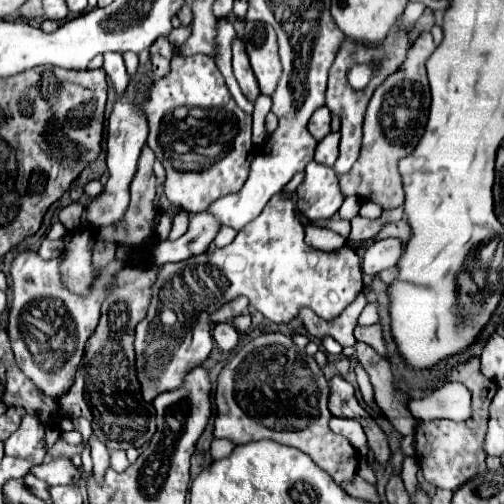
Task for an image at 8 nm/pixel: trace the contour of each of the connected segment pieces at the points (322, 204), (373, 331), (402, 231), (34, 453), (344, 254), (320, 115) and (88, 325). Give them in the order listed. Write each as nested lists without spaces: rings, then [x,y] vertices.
[[[311,162],[305,168],[305,180],[297,188],[297,208],[309,218],[331,218],[343,204],[339,178],[333,168]]]
[[[373,324],[373,326],[357,326],[355,328],[355,338],[369,344],[373,350],[377,350],[377,354],[387,356],[387,346],[383,340],[383,330],[381,324]]]
[[[403,218],[403,220],[395,222],[395,224],[383,226],[383,230],[377,234],[377,238],[387,238],[387,236],[395,236],[395,238],[401,238],[403,242],[407,242],[409,236],[411,236],[411,228],[407,226],[407,220]]]
[[[27,414],[19,430],[7,438],[5,454],[17,458],[33,458],[37,464],[41,464],[47,454],[47,450],[43,450],[41,446],[43,434],[45,434],[43,422],[39,422],[39,418],[35,418],[33,414]]]
[[[277,194],[269,200],[263,212],[237,234],[237,238],[229,246],[213,248],[205,254],[191,256],[183,262],[163,266],[153,284],[153,300],[149,312],[145,320],[137,324],[135,330],[137,380],[141,384],[141,394],[143,398],[147,398],[147,402],[153,402],[161,392],[177,390],[179,386],[183,386],[183,378],[195,366],[201,366],[209,358],[209,352],[213,348],[209,314],[219,310],[223,304],[231,302],[237,296],[247,296],[249,304],[275,324],[297,318],[297,312],[303,306],[309,306],[323,320],[335,320],[357,298],[359,290],[363,288],[363,272],[357,250],[353,250],[351,246],[343,246],[333,252],[323,252],[307,246],[303,238],[305,228],[303,222],[297,218],[293,200],[285,200],[281,194]]]
[[[327,106],[313,112],[313,116],[309,120],[309,132],[313,134],[315,140],[321,140],[331,132],[331,112]]]
[[[97,242],[93,248],[93,264],[101,268],[99,278],[93,284],[93,292],[87,298],[75,296],[69,290],[63,288],[63,284],[59,282],[59,260],[41,260],[35,252],[23,252],[15,258],[15,262],[11,264],[11,278],[13,278],[13,302],[11,302],[11,310],[9,310],[9,326],[7,326],[7,334],[11,340],[11,348],[15,354],[15,362],[19,366],[19,370],[31,378],[35,382],[35,386],[39,386],[39,390],[43,390],[43,394],[49,394],[51,398],[61,398],[63,394],[67,394],[67,390],[71,388],[71,382],[75,378],[77,366],[83,358],[83,348],[85,342],[89,340],[89,336],[95,332],[97,322],[99,322],[99,310],[101,304],[107,296],[107,288],[115,276],[117,270],[121,270],[127,266],[129,258],[125,260],[115,260],[115,250],[117,244],[113,242]]]

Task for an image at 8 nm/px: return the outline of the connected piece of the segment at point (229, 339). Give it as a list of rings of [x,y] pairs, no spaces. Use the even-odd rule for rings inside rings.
[[[229,322],[217,324],[217,326],[213,328],[213,336],[215,336],[215,344],[217,344],[221,350],[225,350],[225,352],[227,352],[227,348],[233,350],[233,348],[237,346],[237,330],[235,330],[235,326],[229,324]]]

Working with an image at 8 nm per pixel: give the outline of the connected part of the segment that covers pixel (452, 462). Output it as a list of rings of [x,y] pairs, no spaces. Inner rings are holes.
[[[473,356],[471,360],[463,362],[461,366],[453,370],[441,370],[439,378],[429,382],[423,388],[411,386],[413,398],[425,398],[431,392],[435,392],[445,382],[461,382],[471,392],[471,418],[465,422],[453,422],[445,418],[435,418],[427,422],[419,422],[415,428],[415,450],[419,456],[419,466],[423,468],[423,478],[433,484],[435,488],[447,488],[455,490],[461,484],[465,484],[475,474],[481,474],[485,470],[485,452],[483,452],[483,438],[487,432],[487,420],[489,420],[489,404],[497,392],[497,382],[483,376],[479,370],[479,356]]]

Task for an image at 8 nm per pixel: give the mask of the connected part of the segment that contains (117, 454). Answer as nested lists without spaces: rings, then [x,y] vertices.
[[[113,450],[111,452],[111,468],[115,468],[117,472],[123,472],[127,466],[129,466],[129,460],[127,460],[125,452],[123,450]]]

